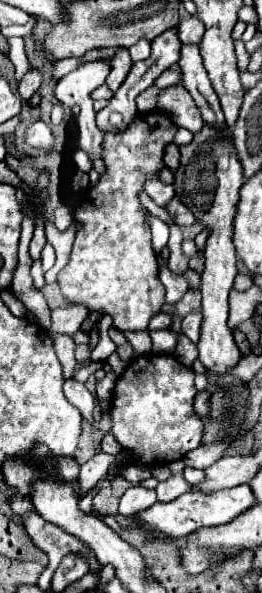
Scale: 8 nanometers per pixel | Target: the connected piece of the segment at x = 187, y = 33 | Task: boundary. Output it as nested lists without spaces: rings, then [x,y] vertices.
[[[196,16],[182,20],[180,26],[178,26],[178,36],[180,36],[182,44],[198,44],[204,33],[205,26],[202,24],[202,20],[198,20]]]

